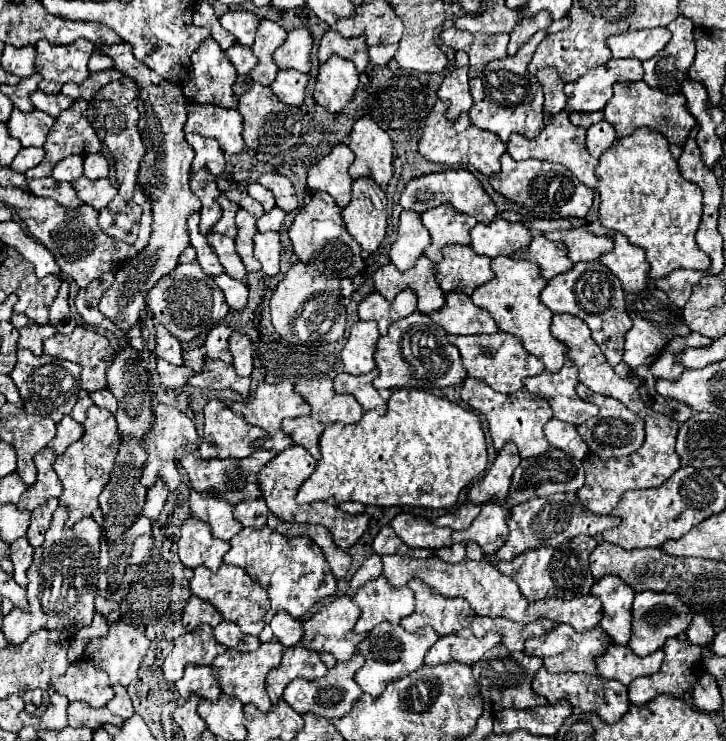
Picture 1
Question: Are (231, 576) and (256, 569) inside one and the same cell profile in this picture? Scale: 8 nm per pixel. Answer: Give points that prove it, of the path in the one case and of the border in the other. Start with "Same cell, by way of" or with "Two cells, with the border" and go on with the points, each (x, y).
Two cells, with the border (223, 563), (242, 568), (254, 582), (260, 584), (268, 593), (271, 609), (275, 613)

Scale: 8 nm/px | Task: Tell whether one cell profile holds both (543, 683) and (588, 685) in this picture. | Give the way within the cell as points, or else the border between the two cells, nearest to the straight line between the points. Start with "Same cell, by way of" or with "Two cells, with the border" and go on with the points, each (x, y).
Same cell, by way of (561, 680), (566, 686)

